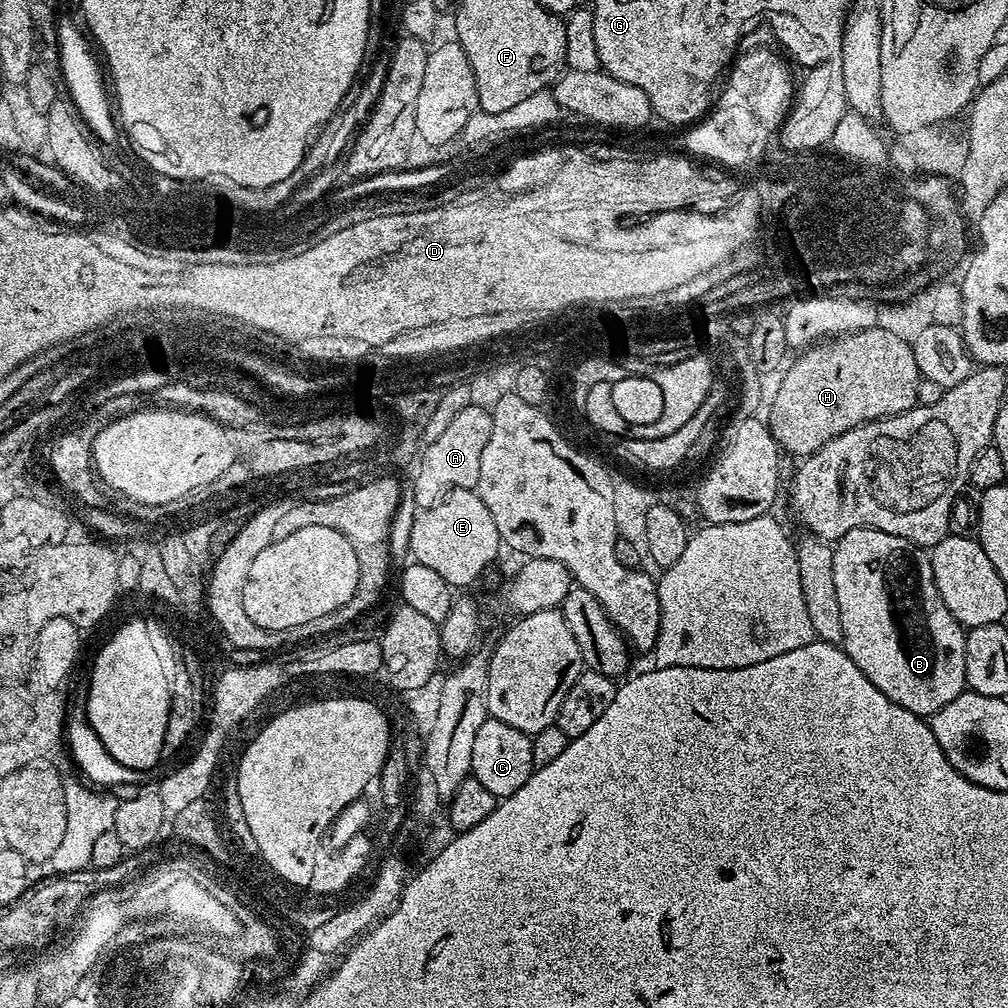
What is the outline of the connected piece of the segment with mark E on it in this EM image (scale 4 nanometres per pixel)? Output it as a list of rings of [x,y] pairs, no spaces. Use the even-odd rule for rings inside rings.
[[[456,488],[439,504],[417,511],[416,521],[408,532],[412,547],[411,559],[422,566],[430,566],[453,589],[459,590],[472,584],[492,563],[502,549],[498,526],[490,518],[490,510],[473,489]]]

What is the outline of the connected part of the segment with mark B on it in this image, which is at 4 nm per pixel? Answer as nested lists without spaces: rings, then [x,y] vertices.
[[[873,528],[850,530],[834,544],[834,587],[838,593],[838,607],[842,613],[844,652],[854,662],[854,666],[858,666],[858,670],[862,670],[862,674],[866,674],[866,678],[870,678],[870,682],[874,682],[874,686],[878,686],[878,690],[882,690],[882,694],[890,698],[890,702],[910,710],[918,717],[930,718],[938,710],[942,710],[942,706],[954,702],[954,698],[958,698],[966,691],[966,646],[964,645],[966,629],[963,624],[956,621],[954,614],[950,614],[950,610],[946,610],[946,602],[942,602],[942,594],[938,594],[938,586],[934,582],[932,561],[925,549],[919,548],[914,542],[906,542],[906,538],[898,538],[882,530]]]

